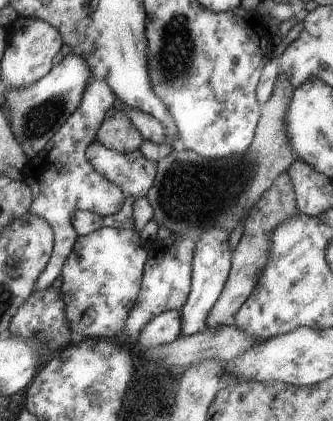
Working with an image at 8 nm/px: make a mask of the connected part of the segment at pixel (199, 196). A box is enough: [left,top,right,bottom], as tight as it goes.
[147,73,298,243]

